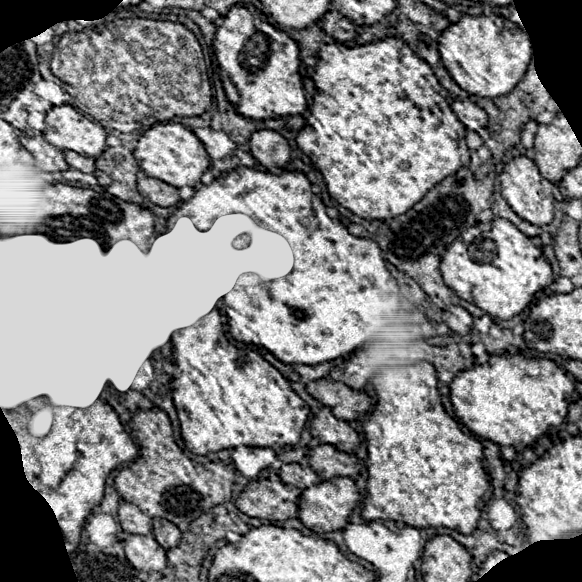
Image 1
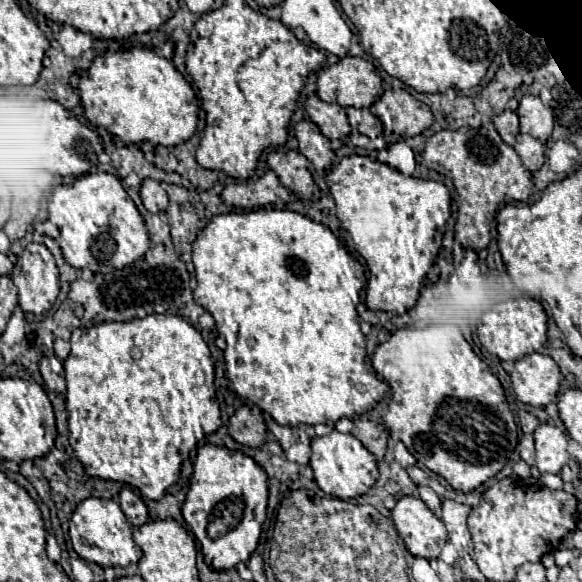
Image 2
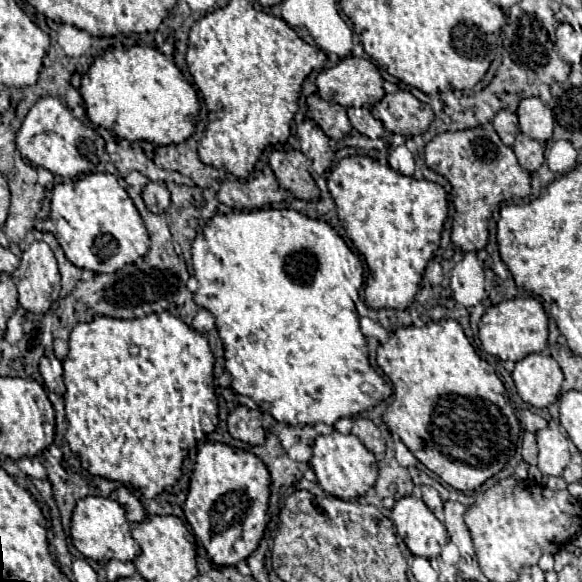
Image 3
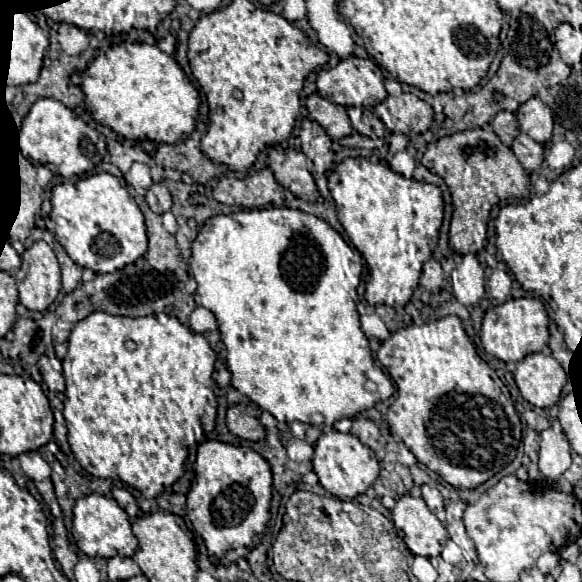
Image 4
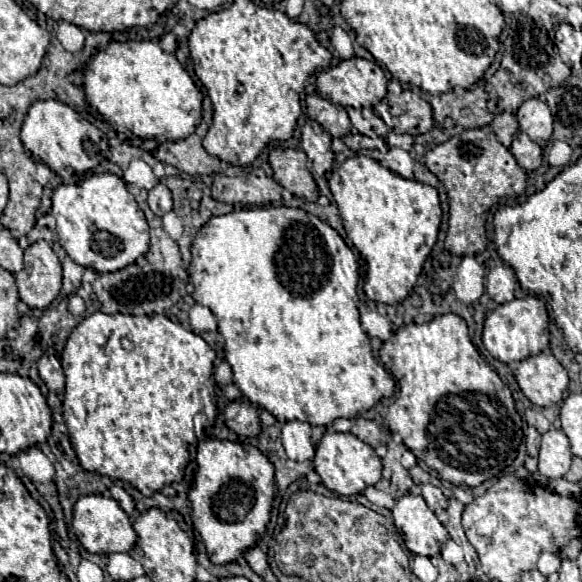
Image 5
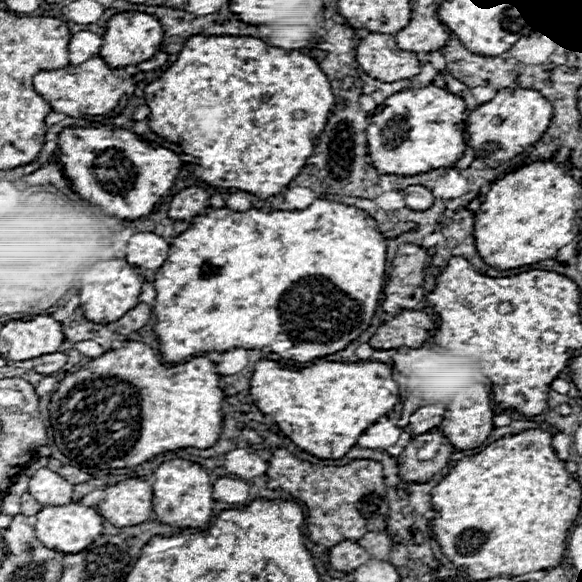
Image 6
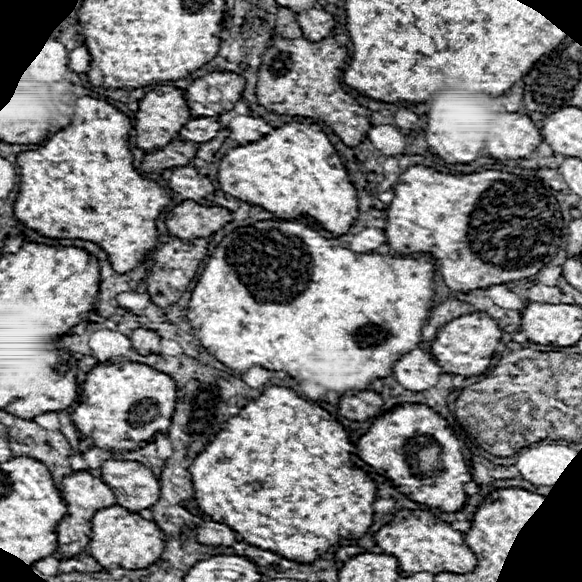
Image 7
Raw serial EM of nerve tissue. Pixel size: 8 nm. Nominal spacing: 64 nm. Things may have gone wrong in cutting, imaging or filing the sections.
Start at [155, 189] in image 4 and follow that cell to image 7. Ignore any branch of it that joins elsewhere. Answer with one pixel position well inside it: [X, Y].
[146, 342]

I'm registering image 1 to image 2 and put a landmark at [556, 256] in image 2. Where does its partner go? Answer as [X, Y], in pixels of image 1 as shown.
[66, 436]

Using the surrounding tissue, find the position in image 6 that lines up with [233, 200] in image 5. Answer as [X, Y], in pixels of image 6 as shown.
[396, 265]

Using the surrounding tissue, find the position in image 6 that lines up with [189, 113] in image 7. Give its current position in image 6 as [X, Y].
[441, 431]

